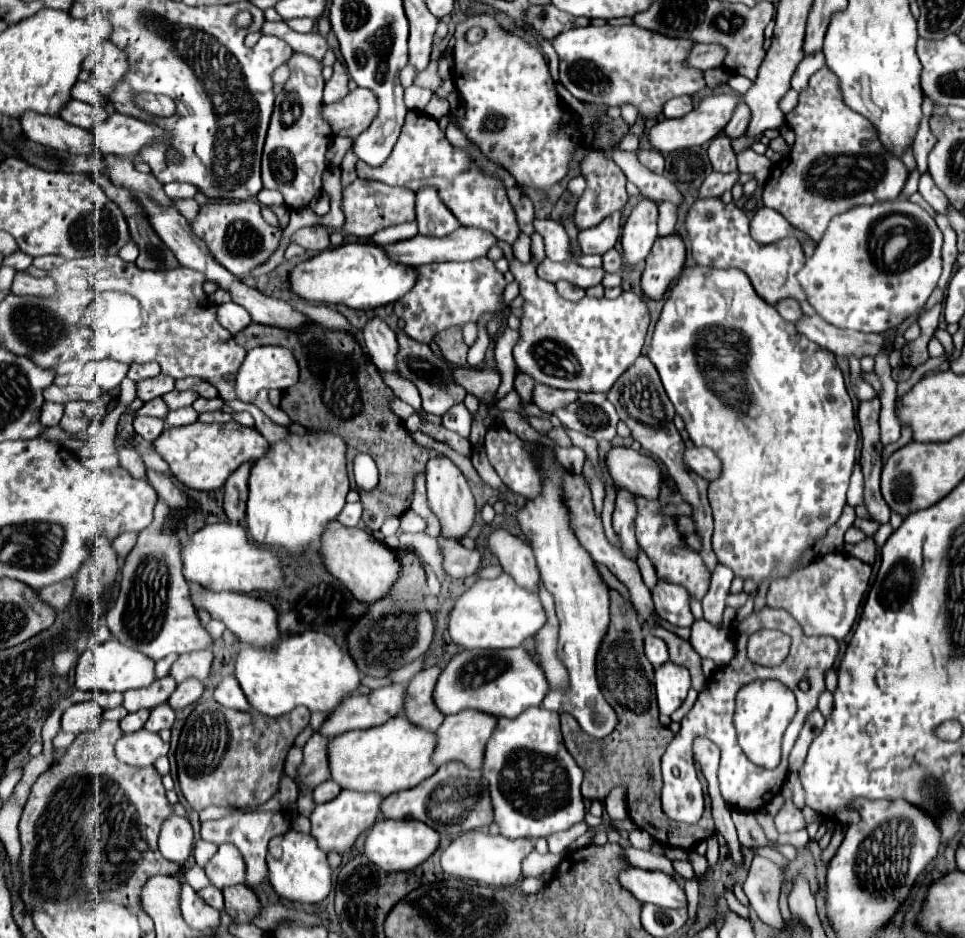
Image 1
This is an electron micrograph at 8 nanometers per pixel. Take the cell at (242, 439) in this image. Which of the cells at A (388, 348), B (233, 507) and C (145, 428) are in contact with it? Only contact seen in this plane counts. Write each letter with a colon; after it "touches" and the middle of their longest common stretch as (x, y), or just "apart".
A: apart
B: touches (234, 470)
C: touches (158, 436)

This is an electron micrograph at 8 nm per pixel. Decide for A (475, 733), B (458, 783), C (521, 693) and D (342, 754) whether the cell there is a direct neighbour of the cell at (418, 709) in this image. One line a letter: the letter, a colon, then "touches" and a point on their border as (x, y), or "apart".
A: touches (440, 723)
B: apart
C: touches (432, 694)
D: touches (416, 724)

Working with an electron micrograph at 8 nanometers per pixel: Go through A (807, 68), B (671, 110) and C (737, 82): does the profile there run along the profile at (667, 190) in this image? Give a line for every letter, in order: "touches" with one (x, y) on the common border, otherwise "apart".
A: apart
B: apart
C: apart

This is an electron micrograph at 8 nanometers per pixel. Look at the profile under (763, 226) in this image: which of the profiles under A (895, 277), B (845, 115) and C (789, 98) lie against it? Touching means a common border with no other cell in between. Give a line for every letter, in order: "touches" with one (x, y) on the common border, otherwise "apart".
A: touches (813, 252)
B: touches (790, 223)
C: apart

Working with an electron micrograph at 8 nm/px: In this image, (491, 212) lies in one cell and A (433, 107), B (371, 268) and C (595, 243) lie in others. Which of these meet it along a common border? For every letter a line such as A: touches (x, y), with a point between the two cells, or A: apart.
A: touches (429, 116)
B: apart
C: apart

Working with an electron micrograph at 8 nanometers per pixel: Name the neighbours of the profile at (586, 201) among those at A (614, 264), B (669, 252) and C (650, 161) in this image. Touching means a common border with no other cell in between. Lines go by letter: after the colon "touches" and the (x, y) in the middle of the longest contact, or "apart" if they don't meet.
A: apart
B: apart
C: apart

